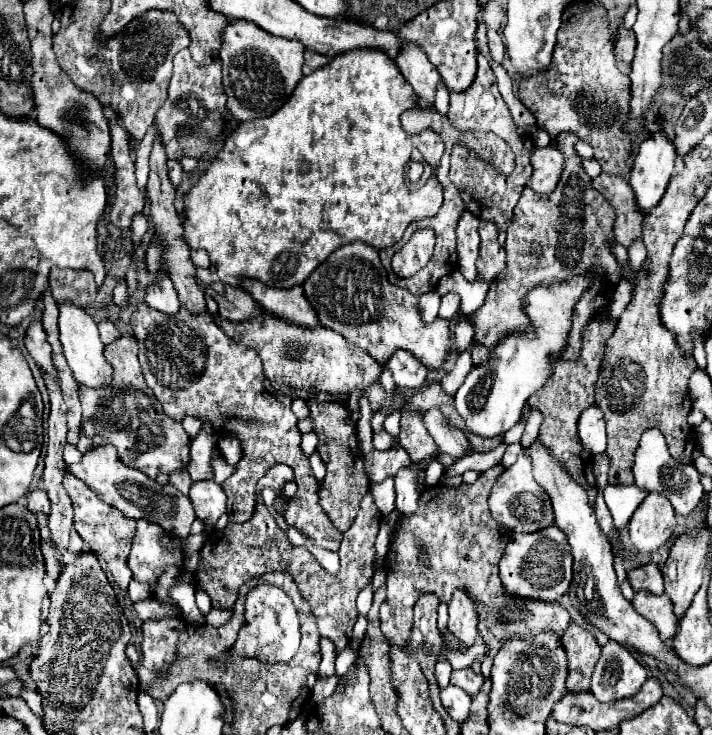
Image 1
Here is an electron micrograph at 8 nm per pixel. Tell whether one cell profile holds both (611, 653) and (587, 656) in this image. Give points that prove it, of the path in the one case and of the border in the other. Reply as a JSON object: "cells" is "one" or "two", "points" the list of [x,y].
{"cells":"two","points":[[591,693],[592,676],[596,664],[598,663],[598,660],[601,656],[601,648]]}

